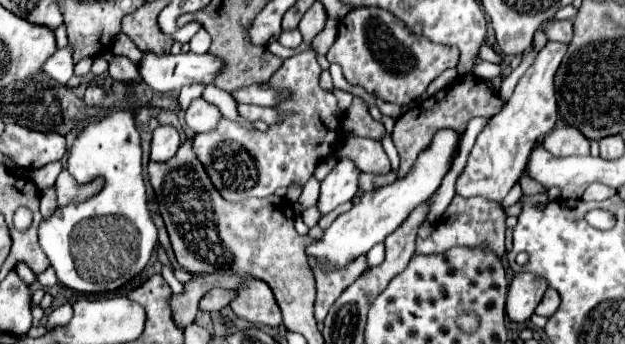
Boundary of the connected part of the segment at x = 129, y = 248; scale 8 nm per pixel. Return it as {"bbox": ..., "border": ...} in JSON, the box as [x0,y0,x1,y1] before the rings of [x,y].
{"bbox":[38,109,158,293],"border":[[[118,109],[110,111],[108,115],[90,121],[82,127],[80,135],[74,139],[68,155],[68,173],[80,181],[94,181],[96,177],[104,179],[104,187],[100,193],[94,195],[94,199],[86,199],[80,203],[68,203],[64,207],[58,207],[48,219],[42,219],[38,227],[38,241],[46,257],[50,259],[50,265],[54,267],[58,281],[66,285],[68,289],[80,291],[80,293],[104,293],[114,291],[134,279],[148,263],[158,237],[156,227],[152,223],[148,201],[146,201],[146,187],[142,179],[142,147],[140,147],[140,133],[136,131],[134,113],[130,109]]]}

